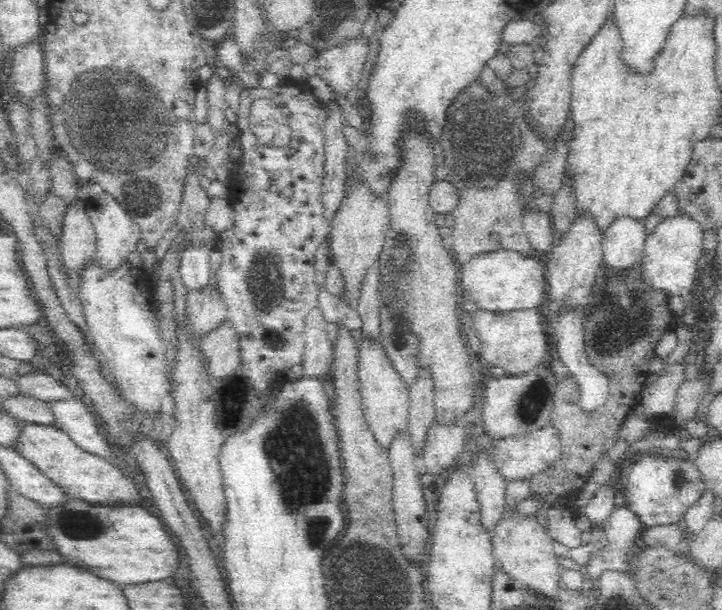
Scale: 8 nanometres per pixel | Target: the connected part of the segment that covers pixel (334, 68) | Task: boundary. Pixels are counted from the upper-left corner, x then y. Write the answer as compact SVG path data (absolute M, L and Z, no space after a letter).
M362 38L354 39L343 45L333 46L328 50L321 51L315 58L314 73L324 79L334 91L344 95L357 84L368 52L368 44Z

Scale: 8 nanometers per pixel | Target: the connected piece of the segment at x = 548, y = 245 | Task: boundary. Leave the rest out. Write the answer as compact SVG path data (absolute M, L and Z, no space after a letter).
M536 213L524 214L523 231L534 252L551 252L555 244L556 230L550 217Z

